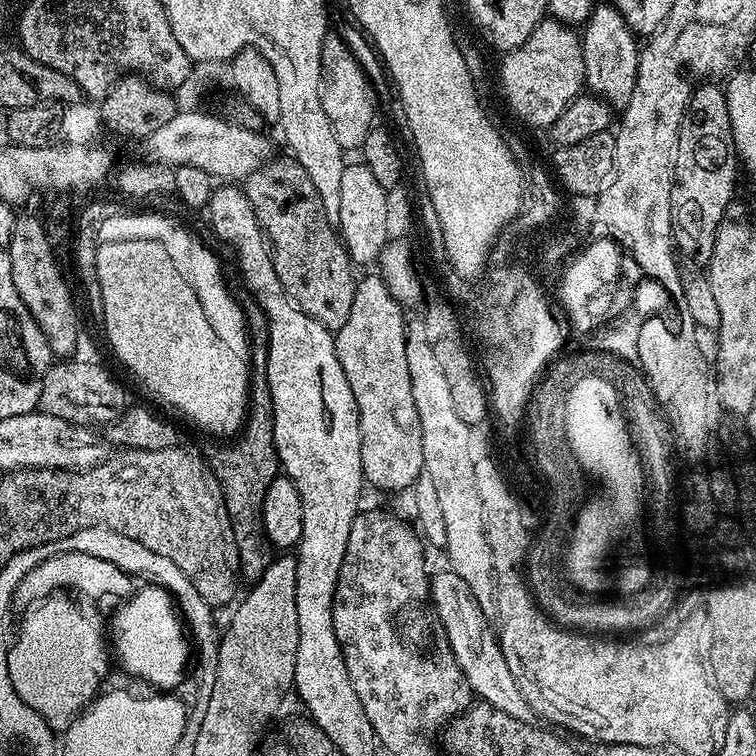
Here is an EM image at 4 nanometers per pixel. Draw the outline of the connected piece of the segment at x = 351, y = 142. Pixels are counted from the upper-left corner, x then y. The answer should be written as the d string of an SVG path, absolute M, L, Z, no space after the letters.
M330 30L319 43L322 46L324 67L320 97L322 110L326 110L326 118L330 122L330 130L334 130L334 138L340 148L363 149L366 134L377 123L376 92L372 89L363 66L356 61L355 54L348 49L348 44L342 37L335 36L335 31Z

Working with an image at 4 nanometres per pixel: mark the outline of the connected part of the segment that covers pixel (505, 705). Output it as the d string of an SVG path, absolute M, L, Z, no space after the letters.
M444 570L437 576L435 573L430 580L430 604L438 617L439 627L441 624L448 631L448 640L452 643L449 644L450 650L456 655L456 661L466 674L473 693L481 701L490 703L494 708L502 710L524 724L539 725L540 719L537 712L526 701L514 674L510 674L510 666L500 649L497 633L486 612L475 600L467 582L451 570Z

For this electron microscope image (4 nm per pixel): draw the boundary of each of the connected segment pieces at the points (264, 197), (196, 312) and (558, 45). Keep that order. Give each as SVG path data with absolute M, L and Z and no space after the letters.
M294 158L288 160L268 159L260 168L254 170L242 181L242 187L250 206L254 206L254 218L258 218L258 226L264 231L264 239L268 241L268 252L274 262L274 274L278 274L278 282L286 290L286 294L297 304L307 316L314 318L322 327L336 333L350 316L350 305L354 302L357 273L352 260L344 248L339 231L326 218L326 210L322 206L322 198L318 190L314 190L314 182L310 182L310 174L302 170L302 166Z
M111 238L105 239L105 244L95 249L94 265L96 264L96 284L100 287L100 304L104 307L104 332L108 335L108 344L112 347L112 352L153 392L156 396L161 396L172 408L177 408L184 416L189 416L198 427L204 432L209 432L216 438L232 438L243 428L248 410L248 374L250 365L240 364L236 356L232 356L229 347L225 345L214 334L213 327L206 322L206 315L203 313L201 303L198 302L198 294L190 288L188 282L182 278L177 267L170 262L169 255L166 254L165 247L156 240L138 241L114 241Z
M545 18L534 26L534 34L522 42L512 52L503 53L500 64L500 84L504 87L504 96L512 107L512 112L520 120L533 124L536 128L547 129L562 110L575 98L581 95L585 87L584 63L582 62L582 46L580 45L581 33L575 27L569 26L560 20Z

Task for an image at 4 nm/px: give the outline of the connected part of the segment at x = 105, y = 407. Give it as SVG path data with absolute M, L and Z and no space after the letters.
M76 358L53 363L49 368L42 382L39 411L85 426L106 426L110 421L116 420L126 407L123 386L102 365L72 359Z

